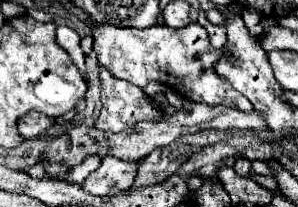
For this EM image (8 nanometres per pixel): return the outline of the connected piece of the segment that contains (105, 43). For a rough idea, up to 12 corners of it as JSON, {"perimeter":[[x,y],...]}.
{"perimeter":[[90,23],[98,61],[138,87],[162,81],[208,105],[252,111],[208,31]]}

